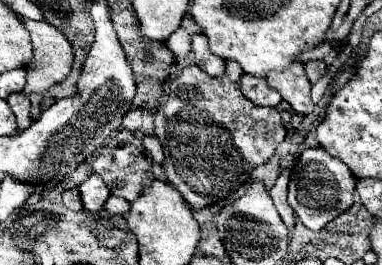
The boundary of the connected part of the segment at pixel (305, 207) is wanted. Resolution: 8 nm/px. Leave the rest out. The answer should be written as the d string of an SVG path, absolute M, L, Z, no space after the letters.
M323 146L307 148L293 164L289 176L289 204L297 218L311 230L321 230L327 222L335 220L341 212L349 210L353 204L353 190L357 178L347 170L347 166L325 152Z

